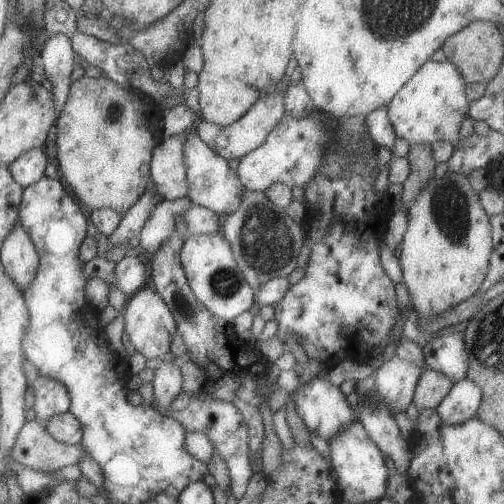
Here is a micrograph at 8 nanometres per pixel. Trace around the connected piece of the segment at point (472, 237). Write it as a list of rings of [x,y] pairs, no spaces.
[[[449,170],[442,178],[434,177],[425,184],[425,188],[417,196],[415,203],[409,208],[407,218],[408,228],[406,233],[404,233],[403,241],[401,242],[401,253],[399,256],[403,268],[403,282],[408,287],[411,296],[411,306],[416,310],[419,318],[422,321],[430,321],[433,318],[441,317],[445,312],[448,312],[457,304],[464,302],[464,300],[479,292],[479,288],[485,279],[490,265],[490,255],[493,249],[493,232],[488,214],[484,211],[484,207],[482,207],[482,204],[480,203],[479,194],[470,185],[468,177],[450,172]]]

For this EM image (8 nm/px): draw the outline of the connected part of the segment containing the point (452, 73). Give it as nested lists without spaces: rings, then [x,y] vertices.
[[[428,59],[387,105],[388,118],[396,136],[410,144],[431,145],[439,140],[449,140],[457,146],[462,119],[468,115],[471,105],[464,93],[465,84],[450,61],[439,63]]]

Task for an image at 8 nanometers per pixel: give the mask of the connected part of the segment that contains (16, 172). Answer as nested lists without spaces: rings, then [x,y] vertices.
[[[36,147],[23,152],[12,164],[9,164],[9,169],[14,180],[25,189],[45,175],[48,165],[44,148]]]

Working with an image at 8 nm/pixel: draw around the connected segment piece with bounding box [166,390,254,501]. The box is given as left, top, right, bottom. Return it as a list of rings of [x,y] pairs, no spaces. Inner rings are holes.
[[[204,390],[195,395],[182,391],[172,401],[166,416],[176,419],[187,432],[200,431],[206,434],[229,468],[232,496],[235,497],[236,501],[242,500],[242,496],[246,494],[248,481],[252,478],[254,472],[250,467],[248,425],[239,408],[228,401],[211,397]]]

